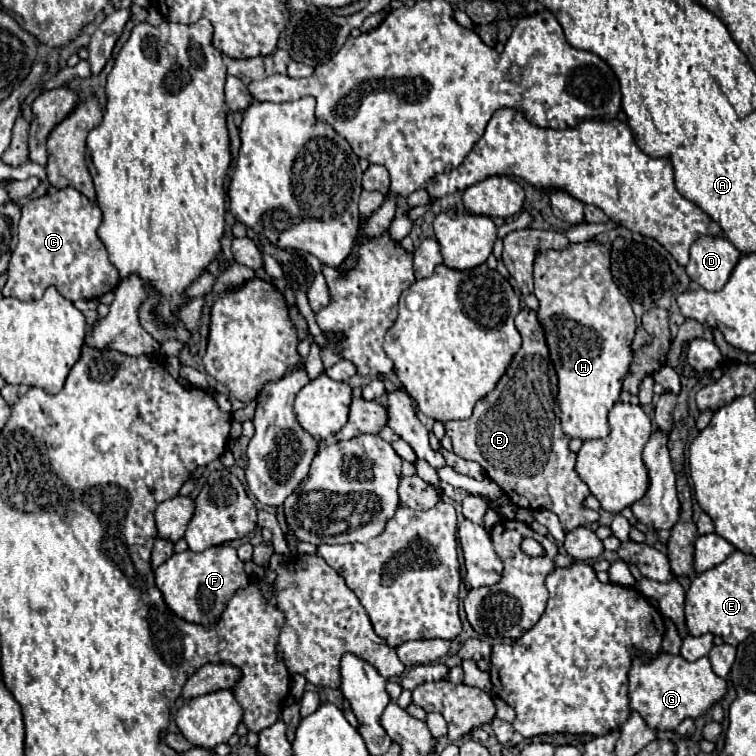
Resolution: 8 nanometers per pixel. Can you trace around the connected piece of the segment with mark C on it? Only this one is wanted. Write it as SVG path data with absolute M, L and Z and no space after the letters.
M70 186L26 202L22 206L18 246L8 264L8 280L2 288L2 296L32 302L40 300L48 286L56 286L66 300L78 302L96 300L106 292L112 292L120 282L120 276L98 238L100 224L100 208Z

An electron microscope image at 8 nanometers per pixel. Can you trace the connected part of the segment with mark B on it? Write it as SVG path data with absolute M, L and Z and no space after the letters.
M524 308L516 316L516 328L522 336L522 348L498 386L476 404L468 420L446 422L444 428L452 438L454 454L464 460L476 460L486 470L488 478L506 492L512 504L526 510L546 508L560 518L564 532L572 532L572 528L598 522L600 514L582 508L582 500L590 494L588 486L574 472L576 454L568 448L570 438L562 432L560 418L544 396L544 390L548 390L544 366L548 364L548 348L536 312Z

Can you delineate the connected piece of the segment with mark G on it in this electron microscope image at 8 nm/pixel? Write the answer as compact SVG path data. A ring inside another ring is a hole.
M660 652L660 656L650 664L644 664L642 660L636 658L628 678L630 678L628 688L630 710L638 712L652 730L674 732L682 720L702 718L728 692L726 680L712 672L710 660L706 656L696 662L686 662L682 656L670 656Z

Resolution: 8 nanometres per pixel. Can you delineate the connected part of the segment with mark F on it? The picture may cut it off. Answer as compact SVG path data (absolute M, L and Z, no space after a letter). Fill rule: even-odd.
M230 544L214 546L204 552L186 550L182 554L174 554L162 566L158 566L154 574L156 584L164 594L164 600L170 610L186 622L196 624L214 624L220 618L226 602L234 596L234 592L248 584L244 562L236 556L236 550Z

